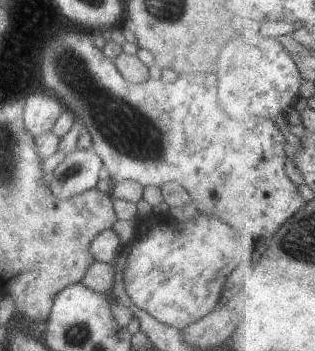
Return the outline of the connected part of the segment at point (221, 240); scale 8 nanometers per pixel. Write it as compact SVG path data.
M199 213L183 221L172 219L168 214L139 218L135 231L133 246L127 255L122 274L125 293L138 309L179 332L202 316L214 311L225 300L225 297L219 297L219 295L221 295L227 273L243 265L249 265L249 267L255 265L253 249L259 249L255 247L258 240L253 235L237 234L229 228L229 225L218 221L215 217Z

